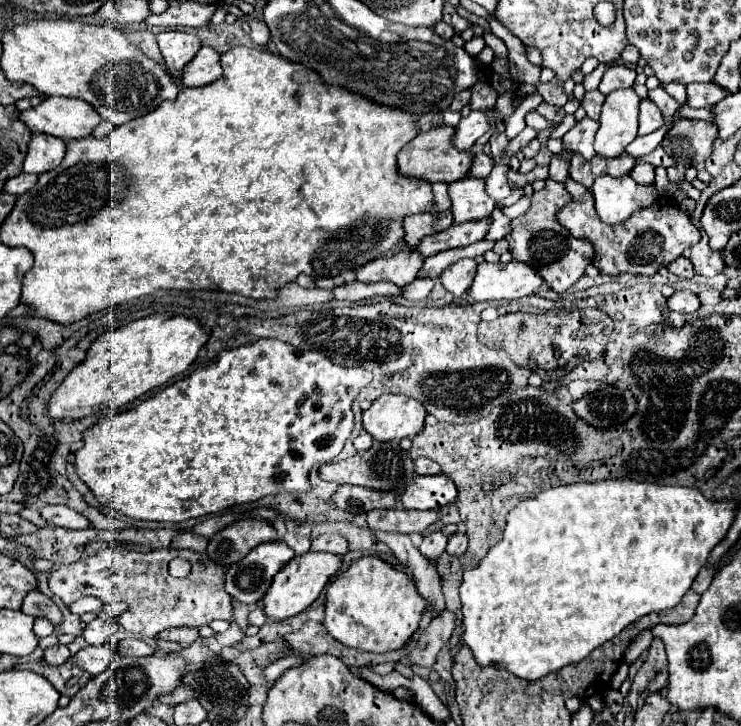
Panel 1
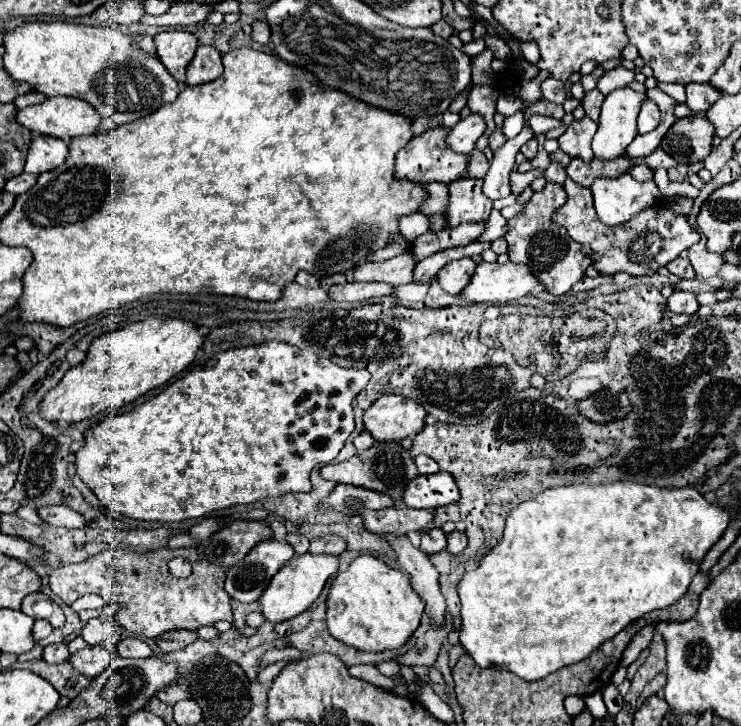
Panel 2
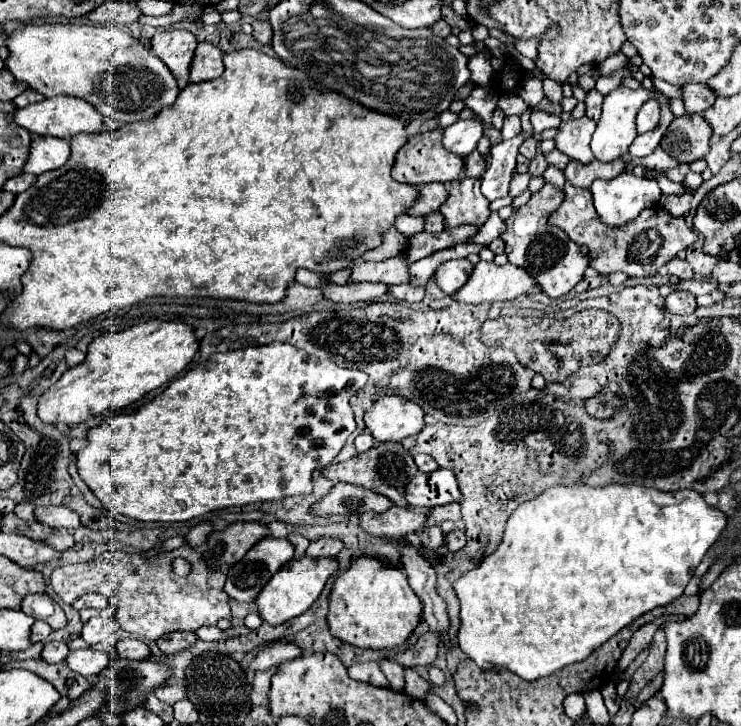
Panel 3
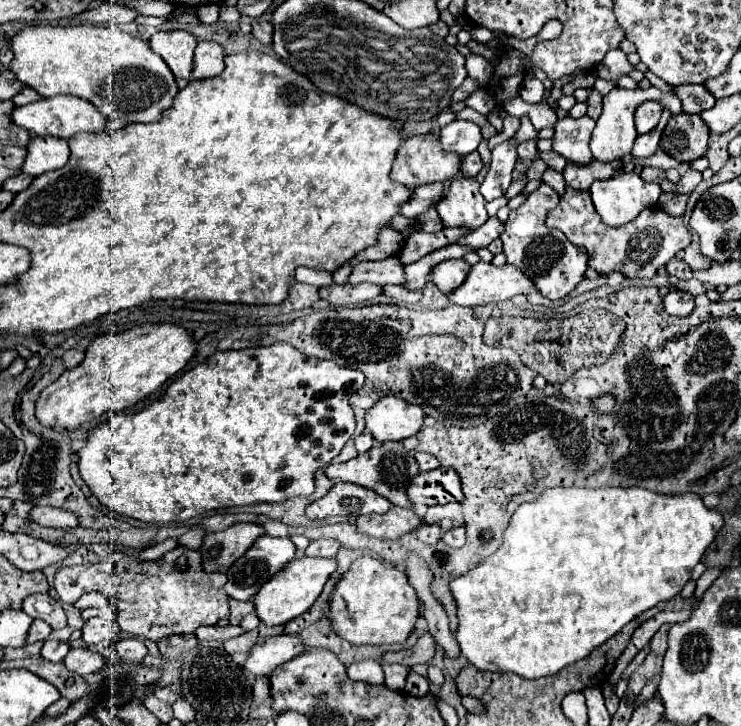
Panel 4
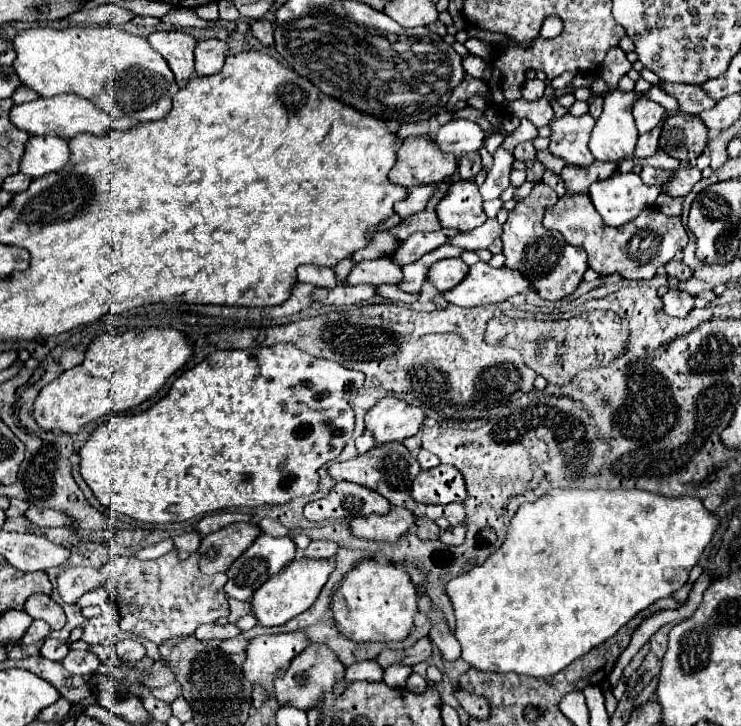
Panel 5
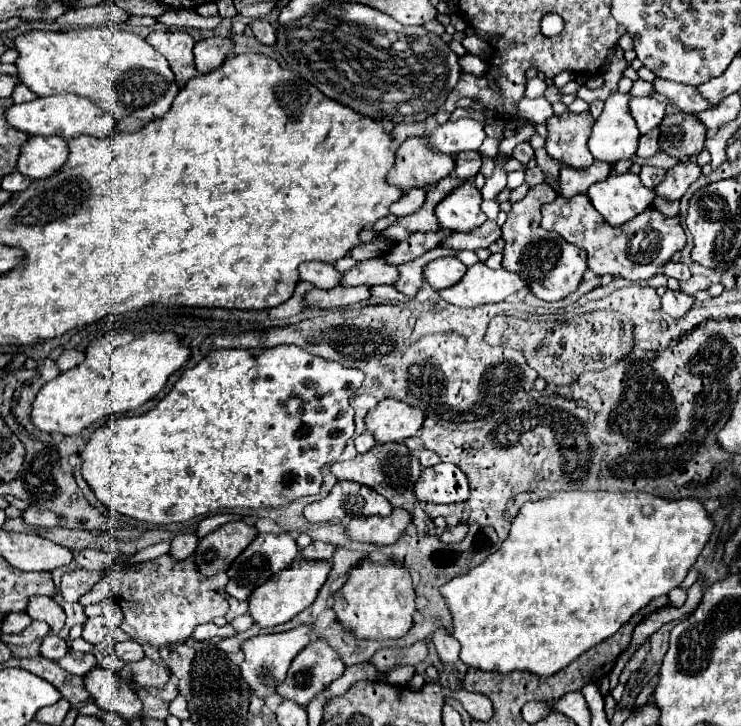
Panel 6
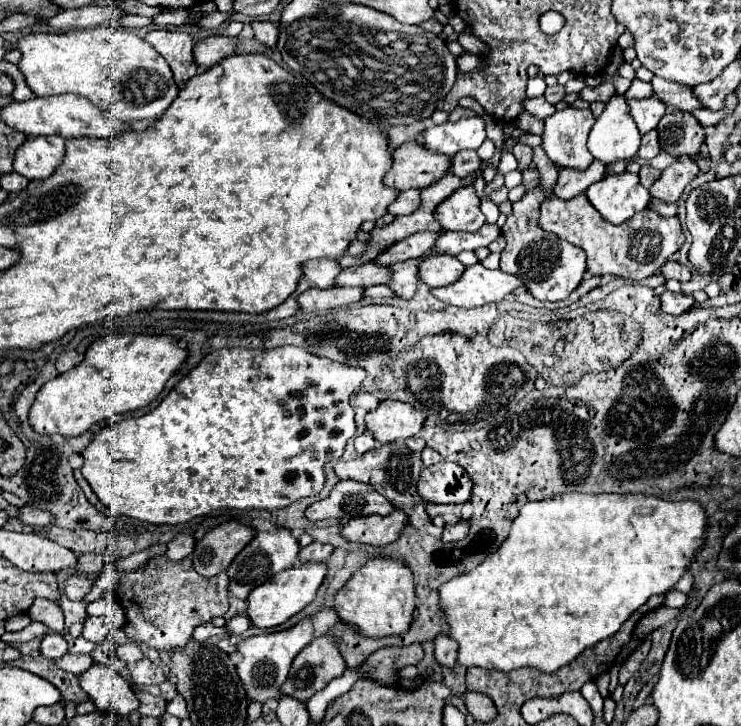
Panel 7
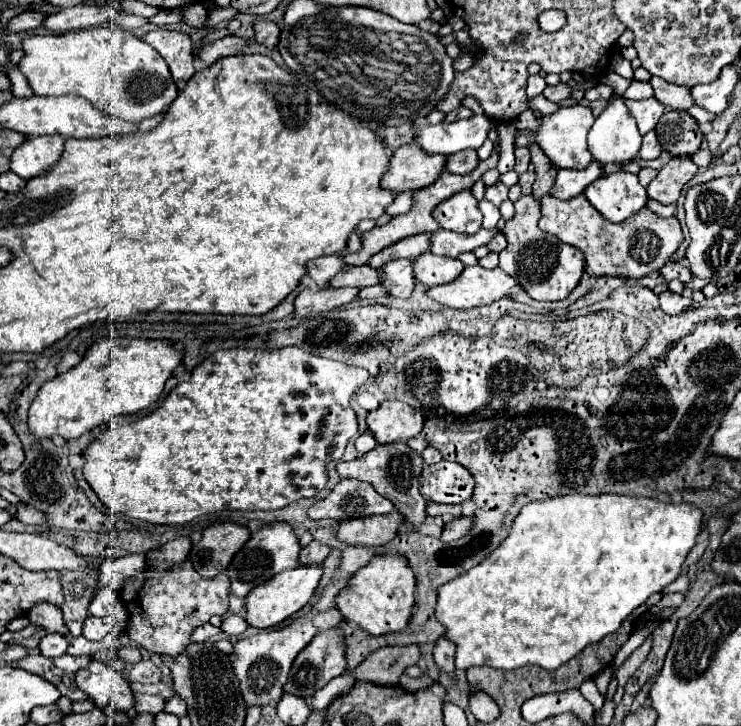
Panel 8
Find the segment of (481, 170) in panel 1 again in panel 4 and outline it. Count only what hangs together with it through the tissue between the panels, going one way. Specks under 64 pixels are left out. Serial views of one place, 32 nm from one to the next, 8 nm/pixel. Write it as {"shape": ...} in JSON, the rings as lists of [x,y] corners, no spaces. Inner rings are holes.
{"shape":[[[470,152],[470,156],[462,156],[462,176],[464,178],[474,178],[480,170],[484,168],[480,154],[478,152]]]}

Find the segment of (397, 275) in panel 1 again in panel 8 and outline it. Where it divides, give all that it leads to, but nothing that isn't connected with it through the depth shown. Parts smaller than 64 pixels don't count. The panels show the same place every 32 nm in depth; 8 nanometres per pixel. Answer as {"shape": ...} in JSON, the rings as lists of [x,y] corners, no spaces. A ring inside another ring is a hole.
{"shape":[[[364,264],[364,266],[344,266],[330,280],[330,288],[346,288],[346,286],[366,288],[366,286],[374,286],[378,282],[380,282],[378,268],[370,268],[368,264]]]}

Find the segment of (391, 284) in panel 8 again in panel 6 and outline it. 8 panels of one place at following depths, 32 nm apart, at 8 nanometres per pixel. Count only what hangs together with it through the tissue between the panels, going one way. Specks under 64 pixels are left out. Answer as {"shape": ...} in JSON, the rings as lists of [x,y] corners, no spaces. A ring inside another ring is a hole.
{"shape":[[[434,248],[426,254],[422,254],[418,260],[410,260],[406,264],[400,264],[396,266],[398,268],[398,280],[392,284],[398,292],[402,292],[404,296],[414,296],[422,284],[422,270],[424,270],[424,264],[430,262],[430,260],[436,260],[436,258],[442,258],[442,256],[456,256],[454,250],[448,250],[448,248]]]}

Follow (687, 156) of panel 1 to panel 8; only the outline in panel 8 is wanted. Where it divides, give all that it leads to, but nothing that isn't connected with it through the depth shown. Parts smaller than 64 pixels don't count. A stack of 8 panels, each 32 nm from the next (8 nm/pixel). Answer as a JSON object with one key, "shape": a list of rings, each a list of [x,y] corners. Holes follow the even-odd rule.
{"shape":[[[666,110],[654,128],[660,146],[672,156],[692,156],[704,140],[696,120],[688,112]]]}

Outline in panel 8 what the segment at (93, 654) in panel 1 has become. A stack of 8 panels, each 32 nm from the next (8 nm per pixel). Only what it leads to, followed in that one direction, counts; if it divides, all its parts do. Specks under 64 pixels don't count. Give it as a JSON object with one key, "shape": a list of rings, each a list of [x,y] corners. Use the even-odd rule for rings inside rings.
{"shape":[[[64,654],[64,656],[60,656],[60,658],[54,658],[52,660],[58,668],[62,668],[62,670],[66,670],[66,672],[78,672],[80,668],[84,668],[86,666],[86,662],[90,662],[90,656],[70,656],[70,654]]]}

